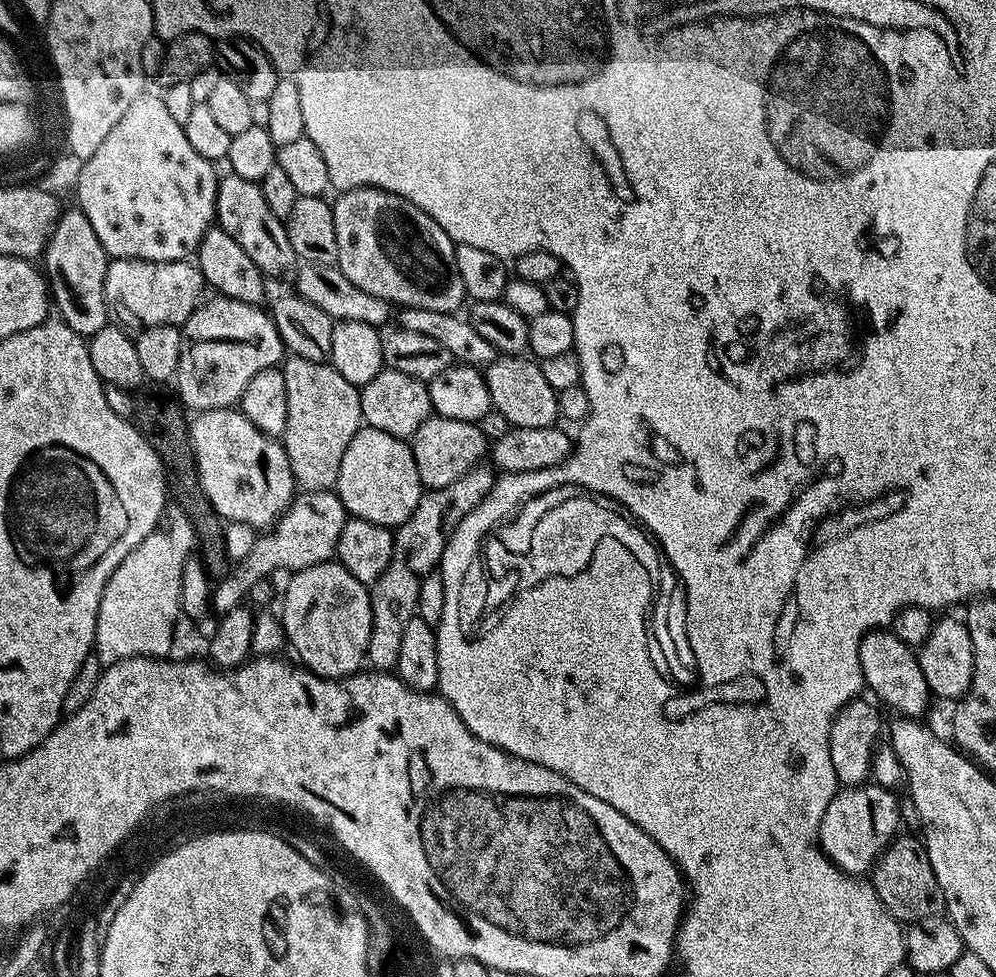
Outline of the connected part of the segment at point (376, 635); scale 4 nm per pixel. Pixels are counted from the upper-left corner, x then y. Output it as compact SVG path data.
M411 516L395 529L390 566L369 589L372 624L366 660L375 671L393 671L397 667L406 626L416 615L418 590L422 590L424 579L437 571L447 545L444 540L432 540L432 532L420 532L420 520Z

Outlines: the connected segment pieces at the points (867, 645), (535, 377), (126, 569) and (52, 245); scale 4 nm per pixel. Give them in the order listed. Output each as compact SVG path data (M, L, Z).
M891 630L867 632L858 646L858 660L867 691L872 691L884 708L888 707L890 711L896 712L892 714L900 718L923 717L930 693L926 678L922 675L920 657L910 645L899 640Z
M497 355L496 360L489 368L483 369L486 390L489 391L491 407L498 414L502 414L502 418L506 418L506 422L510 422L513 428L534 426L553 426L561 419L559 410L559 398L557 389L552 389L552 384L546 377L540 373L541 365L535 359L529 358L527 355Z
M179 506L167 509L167 520L163 526L157 527L110 574L106 582L106 590L102 594L102 602L98 606L98 618L96 619L96 643L94 645L95 659L101 660L101 665L119 664L126 658L135 656L150 656L164 658L172 648L172 631L176 628L176 619L181 619L180 591L182 590L183 568L193 555L196 544L196 532L192 528L188 517Z
M79 206L61 211L56 220L54 230L50 234L48 244L44 247L42 257L46 283L50 289L50 300L60 311L59 319L70 330L80 336L90 338L98 334L110 323L110 311L106 294L106 272L110 257L108 251L98 242L98 234L94 234L94 226L90 226L90 218Z

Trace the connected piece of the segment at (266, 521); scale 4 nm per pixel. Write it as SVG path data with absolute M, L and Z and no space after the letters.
M235 407L201 412L195 419L191 421L190 431L198 478L220 519L249 524L257 530L275 524L297 491L283 443L258 430Z

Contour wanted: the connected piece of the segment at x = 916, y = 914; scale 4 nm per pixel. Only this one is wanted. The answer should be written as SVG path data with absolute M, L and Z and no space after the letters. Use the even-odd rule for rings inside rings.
M905 834L895 837L884 849L870 873L870 883L882 904L895 920L902 924L916 924L939 917L944 911L944 895L930 864L929 854L921 839Z

